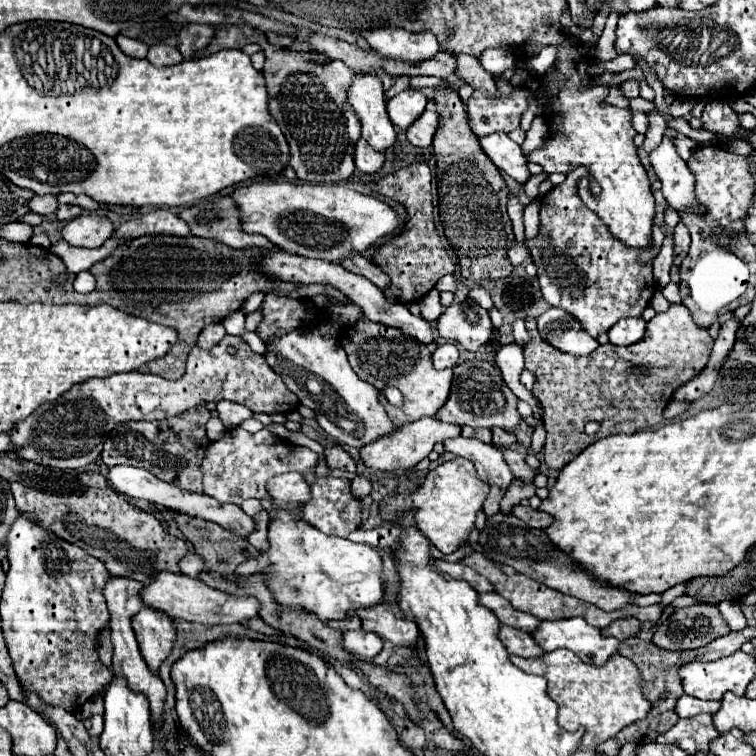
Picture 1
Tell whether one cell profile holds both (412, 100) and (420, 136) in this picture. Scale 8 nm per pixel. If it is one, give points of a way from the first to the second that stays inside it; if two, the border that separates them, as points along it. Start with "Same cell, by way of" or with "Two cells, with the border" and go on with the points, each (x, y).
Two cells, with the border (403, 132), (408, 130), (408, 127), (422, 116), (427, 104), (430, 103)

